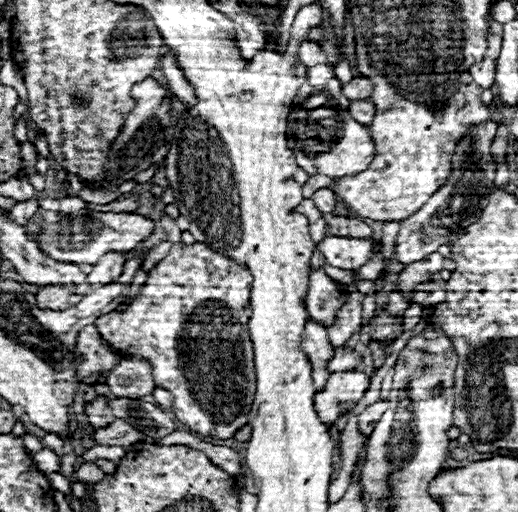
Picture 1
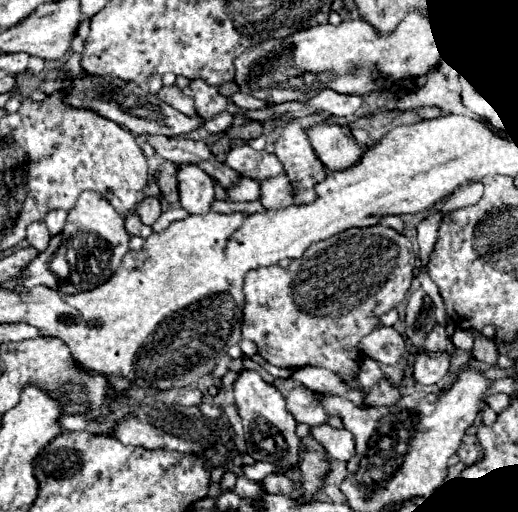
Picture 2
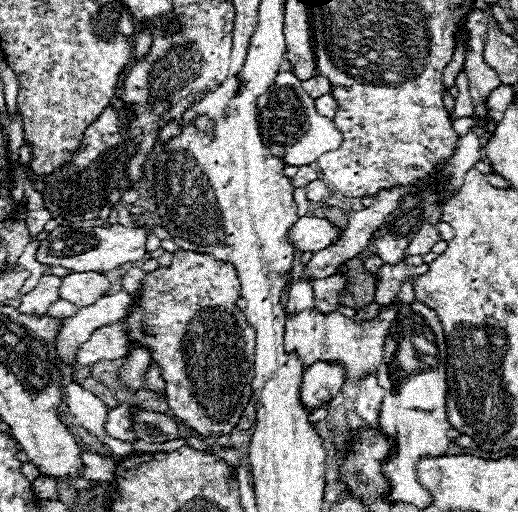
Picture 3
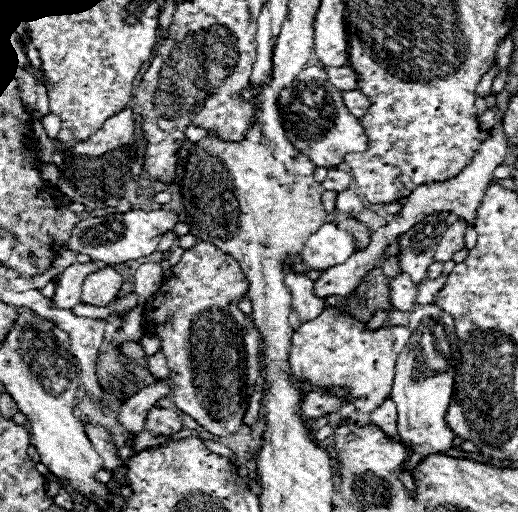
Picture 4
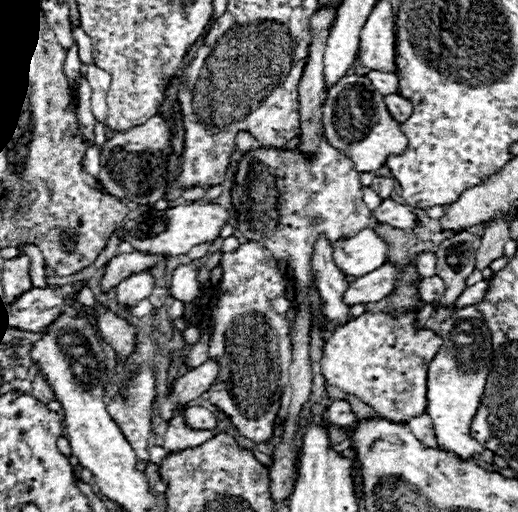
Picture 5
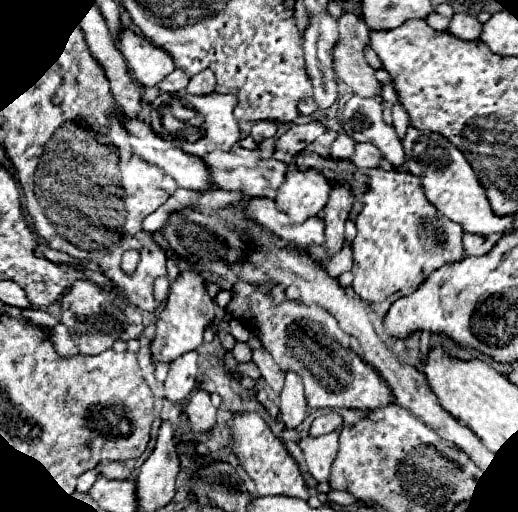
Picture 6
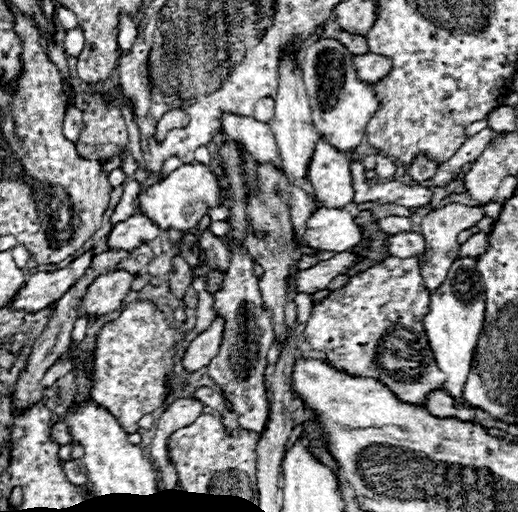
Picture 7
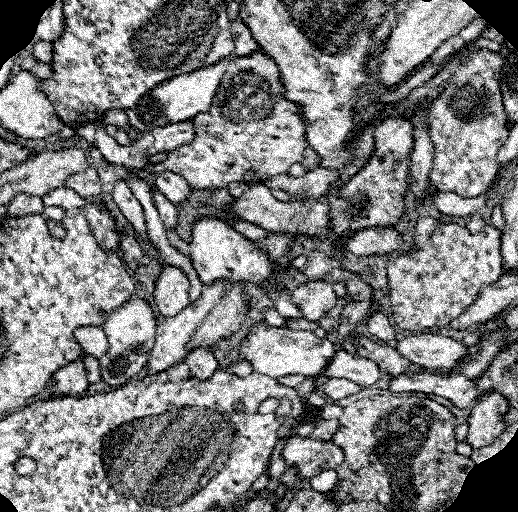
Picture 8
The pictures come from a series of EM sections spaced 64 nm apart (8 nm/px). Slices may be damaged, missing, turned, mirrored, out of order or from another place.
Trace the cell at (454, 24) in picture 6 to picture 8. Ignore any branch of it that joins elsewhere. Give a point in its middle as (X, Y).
(42, 50)

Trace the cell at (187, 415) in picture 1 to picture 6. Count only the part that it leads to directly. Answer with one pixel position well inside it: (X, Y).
(304, 339)

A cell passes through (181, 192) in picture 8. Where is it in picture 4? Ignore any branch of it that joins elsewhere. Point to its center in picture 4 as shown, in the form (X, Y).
(404, 293)

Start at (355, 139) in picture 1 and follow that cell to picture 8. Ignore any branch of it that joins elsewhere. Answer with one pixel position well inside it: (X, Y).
(132, 334)

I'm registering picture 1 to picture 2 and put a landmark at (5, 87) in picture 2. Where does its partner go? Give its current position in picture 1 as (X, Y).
(506, 102)

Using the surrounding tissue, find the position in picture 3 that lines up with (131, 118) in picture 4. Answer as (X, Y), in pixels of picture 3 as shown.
(109, 128)

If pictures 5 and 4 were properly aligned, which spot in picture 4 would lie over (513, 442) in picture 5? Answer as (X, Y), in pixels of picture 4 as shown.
(484, 430)

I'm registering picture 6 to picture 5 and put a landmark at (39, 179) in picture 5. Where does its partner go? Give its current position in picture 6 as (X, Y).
(41, 412)

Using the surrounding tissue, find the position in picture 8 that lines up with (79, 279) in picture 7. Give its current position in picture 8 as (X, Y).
(431, 378)

